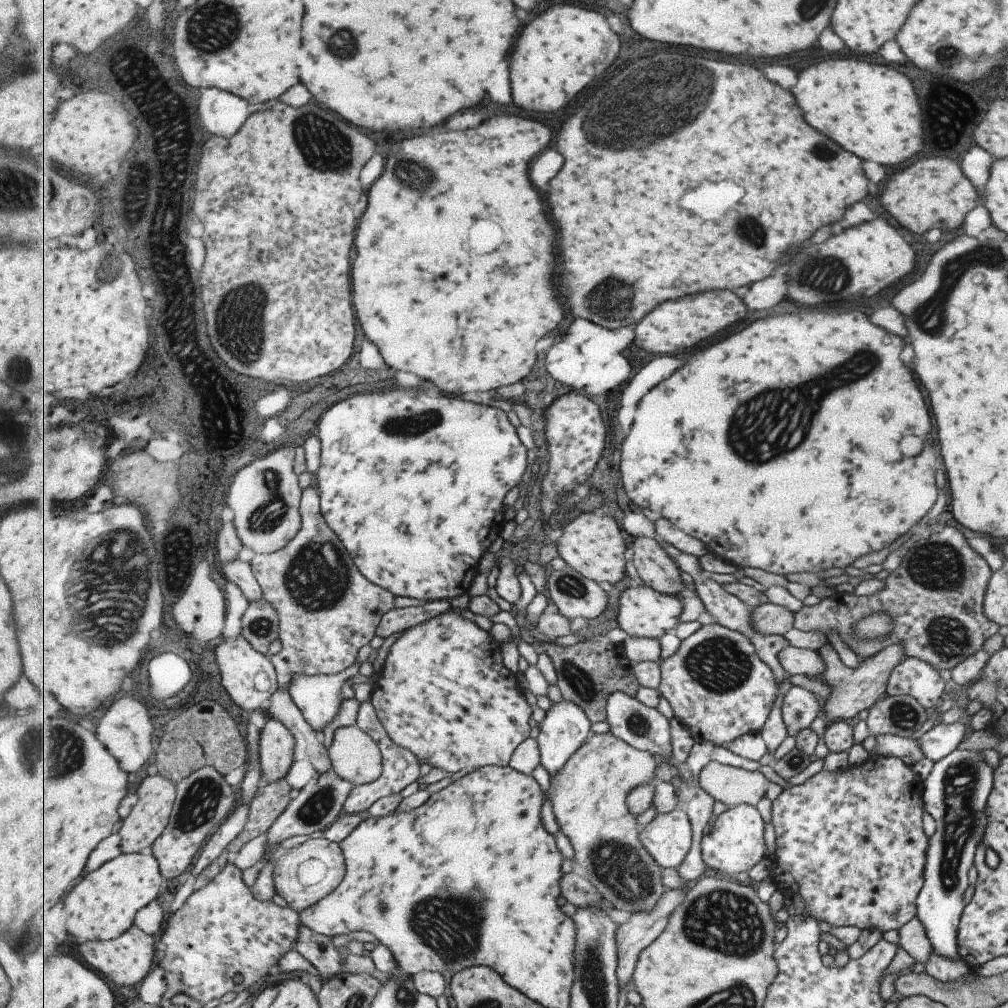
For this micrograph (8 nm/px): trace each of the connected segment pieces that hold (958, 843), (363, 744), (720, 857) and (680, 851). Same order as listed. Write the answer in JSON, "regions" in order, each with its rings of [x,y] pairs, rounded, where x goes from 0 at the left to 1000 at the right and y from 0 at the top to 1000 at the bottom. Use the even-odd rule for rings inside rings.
{"regions":[[[[949,742],[941,746],[939,750],[930,754],[920,768],[920,772],[915,775],[916,786],[914,795],[916,796],[916,805],[919,810],[924,810],[930,817],[928,827],[922,831],[920,845],[918,847],[918,863],[916,863],[916,879],[910,887],[908,893],[908,911],[914,915],[918,929],[924,937],[924,942],[936,950],[941,952],[951,952],[949,946],[949,921],[951,911],[957,899],[955,887],[960,879],[959,863],[966,855],[967,841],[973,837],[973,829],[977,823],[977,796],[983,785],[985,764],[973,753],[971,744],[957,744]]],[[[354,717],[333,724],[326,750],[332,766],[352,781],[372,776],[380,766],[376,738]]],[[[735,798],[727,802],[722,802],[714,808],[707,818],[705,826],[699,827],[696,835],[697,852],[703,861],[703,866],[715,868],[716,870],[726,871],[743,865],[749,861],[761,847],[763,837],[763,850],[766,855],[770,846],[770,823],[764,814],[759,815],[749,800]],[[763,817],[763,821],[759,821]]],[[[670,802],[668,806],[651,808],[635,823],[635,833],[657,861],[673,862],[686,844],[688,821],[682,806]]]]}

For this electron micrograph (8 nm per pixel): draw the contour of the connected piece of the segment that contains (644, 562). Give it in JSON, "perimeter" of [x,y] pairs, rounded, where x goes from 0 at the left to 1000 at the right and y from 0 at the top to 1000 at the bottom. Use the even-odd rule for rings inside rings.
{"perimeter":[[[644,532],[627,535],[626,557],[635,575],[658,589],[681,591],[683,587],[676,573],[677,565],[662,552],[657,541]]]}

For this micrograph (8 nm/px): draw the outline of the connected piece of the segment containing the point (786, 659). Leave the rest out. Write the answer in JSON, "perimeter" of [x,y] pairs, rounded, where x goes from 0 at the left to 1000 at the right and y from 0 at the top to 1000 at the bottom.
{"perimeter":[[[787,641],[777,643],[773,647],[772,655],[779,666],[785,670],[809,671],[818,665],[818,659],[816,659],[812,647],[799,643],[788,643]]]}

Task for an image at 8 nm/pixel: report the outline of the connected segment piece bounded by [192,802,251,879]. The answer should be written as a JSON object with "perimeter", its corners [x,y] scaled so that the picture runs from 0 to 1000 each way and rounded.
{"perimeter":[[[245,796],[237,798],[237,802],[227,808],[223,817],[207,831],[207,836],[201,841],[195,857],[192,857],[190,868],[193,872],[197,867],[201,867],[211,855],[218,852],[227,839],[242,825],[245,813],[247,813],[248,800],[249,797],[245,798]]]}

